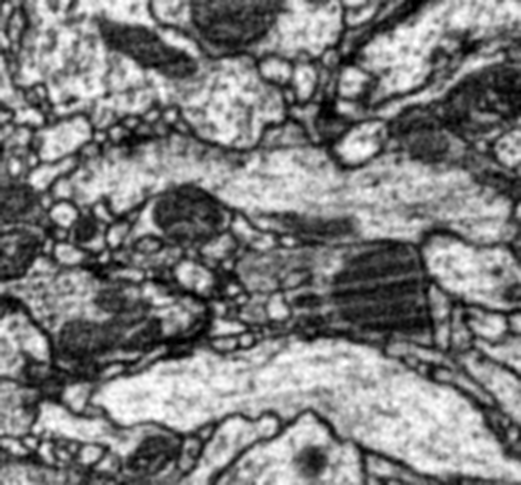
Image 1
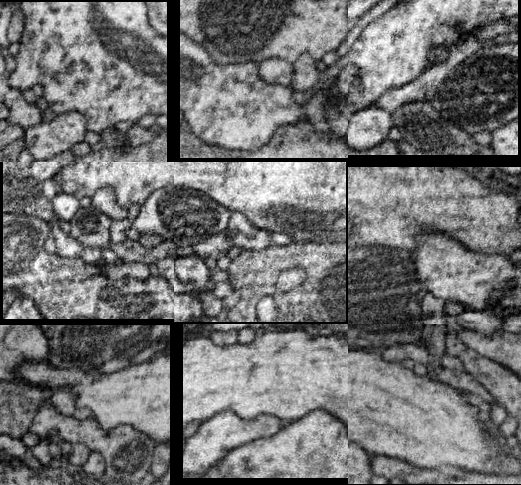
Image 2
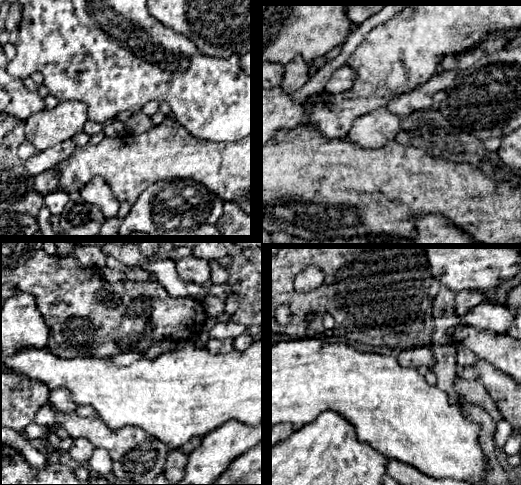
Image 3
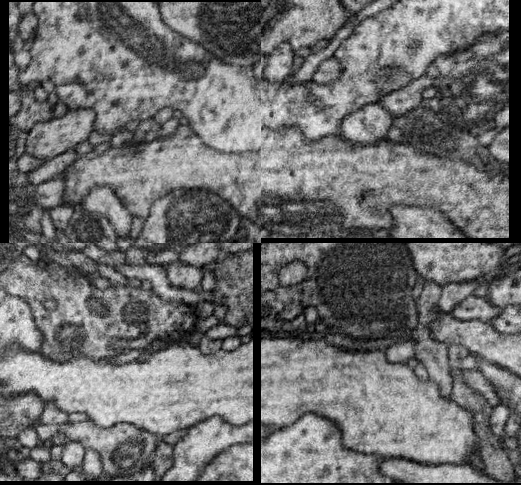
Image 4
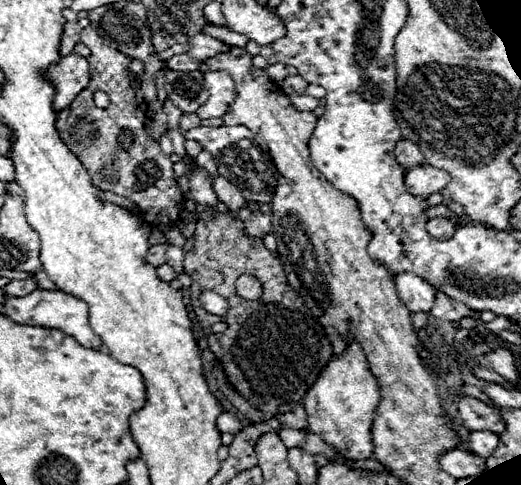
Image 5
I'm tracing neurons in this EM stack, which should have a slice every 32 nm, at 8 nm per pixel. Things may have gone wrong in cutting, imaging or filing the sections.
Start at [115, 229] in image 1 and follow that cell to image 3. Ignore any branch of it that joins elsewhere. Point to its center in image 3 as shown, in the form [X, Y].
[111, 228]

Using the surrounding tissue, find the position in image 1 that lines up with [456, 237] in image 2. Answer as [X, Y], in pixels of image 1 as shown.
[455, 229]

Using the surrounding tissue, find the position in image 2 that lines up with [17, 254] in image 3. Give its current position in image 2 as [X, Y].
[19, 255]

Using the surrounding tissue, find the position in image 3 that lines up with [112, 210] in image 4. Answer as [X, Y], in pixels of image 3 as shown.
[105, 197]

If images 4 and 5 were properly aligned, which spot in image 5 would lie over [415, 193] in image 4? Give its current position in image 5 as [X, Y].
[379, 360]

